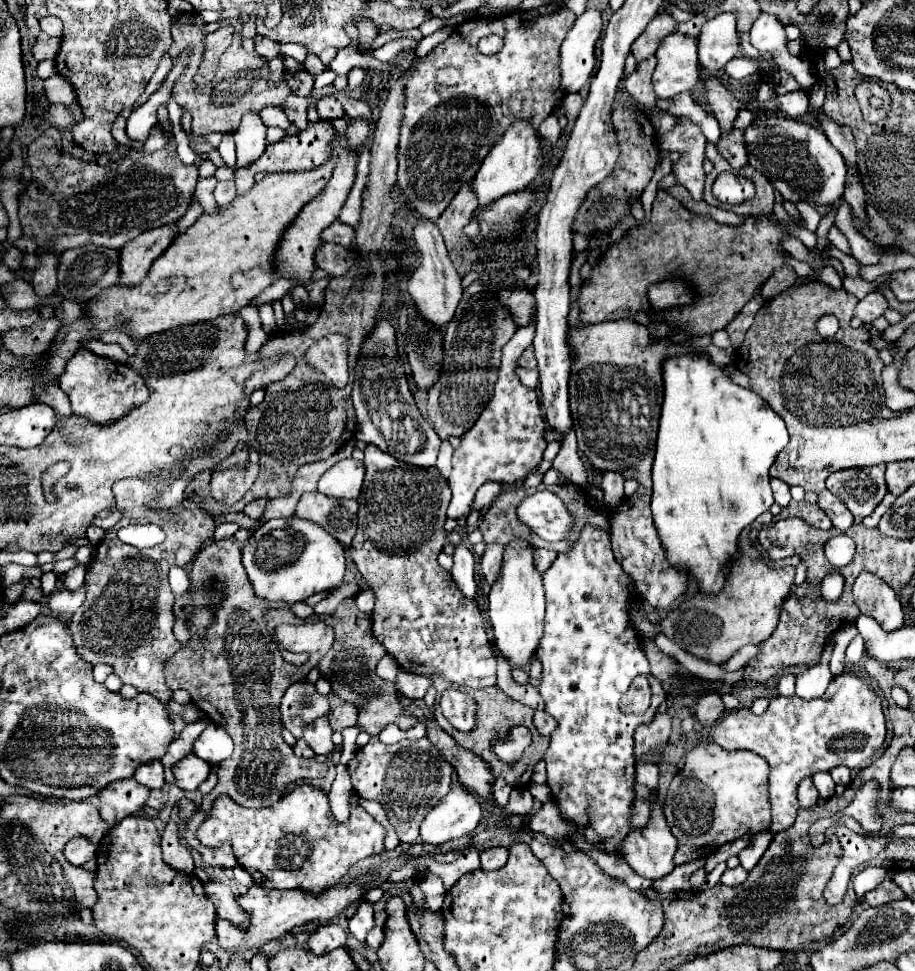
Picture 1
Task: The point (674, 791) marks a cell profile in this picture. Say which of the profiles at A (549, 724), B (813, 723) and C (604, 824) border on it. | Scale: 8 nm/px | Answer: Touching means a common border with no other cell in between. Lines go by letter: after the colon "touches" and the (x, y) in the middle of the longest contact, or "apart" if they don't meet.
A: apart
B: touches (768, 772)
C: apart

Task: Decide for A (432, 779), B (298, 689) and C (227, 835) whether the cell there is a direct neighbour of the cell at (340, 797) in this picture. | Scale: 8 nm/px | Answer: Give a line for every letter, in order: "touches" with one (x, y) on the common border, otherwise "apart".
A: touches (349, 778)
B: apart
C: touches (333, 813)

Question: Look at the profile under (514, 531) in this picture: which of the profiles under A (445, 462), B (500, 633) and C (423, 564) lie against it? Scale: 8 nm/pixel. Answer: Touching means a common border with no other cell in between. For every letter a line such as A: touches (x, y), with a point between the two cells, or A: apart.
A: apart
B: touches (521, 539)
C: apart

